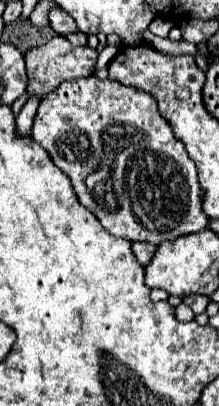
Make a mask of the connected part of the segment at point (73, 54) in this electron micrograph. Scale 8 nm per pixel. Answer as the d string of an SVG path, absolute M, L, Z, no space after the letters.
M55 35L51 41L29 49L23 57L25 57L25 67L27 67L27 77L29 77L27 93L29 93L29 97L39 97L39 99L49 95L51 91L55 91L61 85L61 81L91 75L93 69L95 69L95 63L97 63L97 51L95 49L91 49L91 47L73 47L61 35Z

